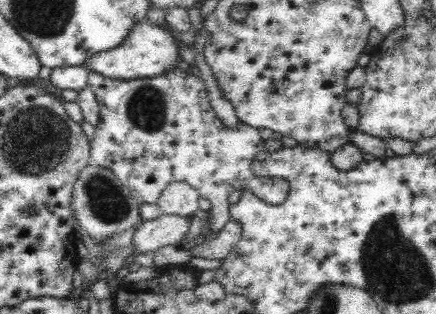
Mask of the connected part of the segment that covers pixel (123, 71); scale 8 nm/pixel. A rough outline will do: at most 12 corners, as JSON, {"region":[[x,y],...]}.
{"region":[[148,20],[82,66],[118,81],[159,76],[180,50]]}

